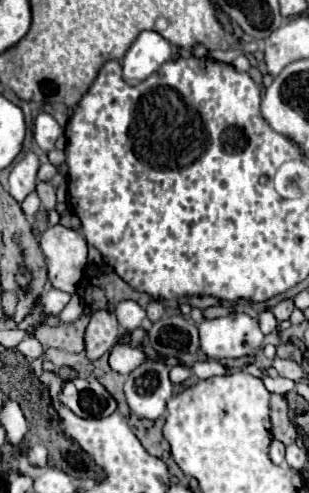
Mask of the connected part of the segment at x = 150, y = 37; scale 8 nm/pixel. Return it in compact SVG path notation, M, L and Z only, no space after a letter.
M145 30L137 36L121 62L123 78L127 82L143 82L157 72L159 66L171 58L171 54L173 48L165 38L161 38L157 32Z

